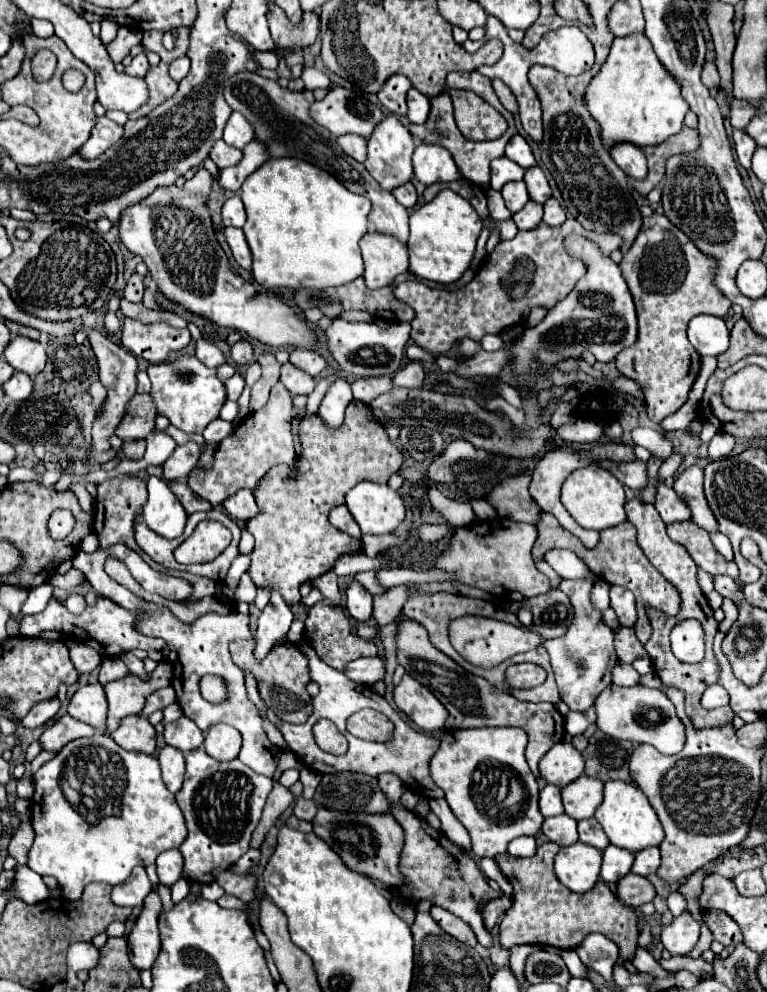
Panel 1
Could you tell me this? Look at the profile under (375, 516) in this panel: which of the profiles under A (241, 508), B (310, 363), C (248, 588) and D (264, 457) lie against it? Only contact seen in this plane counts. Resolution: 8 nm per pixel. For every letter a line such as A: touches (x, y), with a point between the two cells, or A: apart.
A: apart
B: apart
C: apart
D: apart

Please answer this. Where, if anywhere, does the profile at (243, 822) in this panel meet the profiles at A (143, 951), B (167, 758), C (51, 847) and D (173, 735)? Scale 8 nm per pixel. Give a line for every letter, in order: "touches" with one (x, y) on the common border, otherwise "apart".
A: apart
B: touches (184, 774)
C: touches (184, 819)
D: touches (194, 749)

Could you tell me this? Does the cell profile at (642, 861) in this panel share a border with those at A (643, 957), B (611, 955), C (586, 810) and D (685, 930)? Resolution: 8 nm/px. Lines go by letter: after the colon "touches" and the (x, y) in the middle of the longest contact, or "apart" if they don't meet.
A: apart
B: apart
C: apart
D: apart

